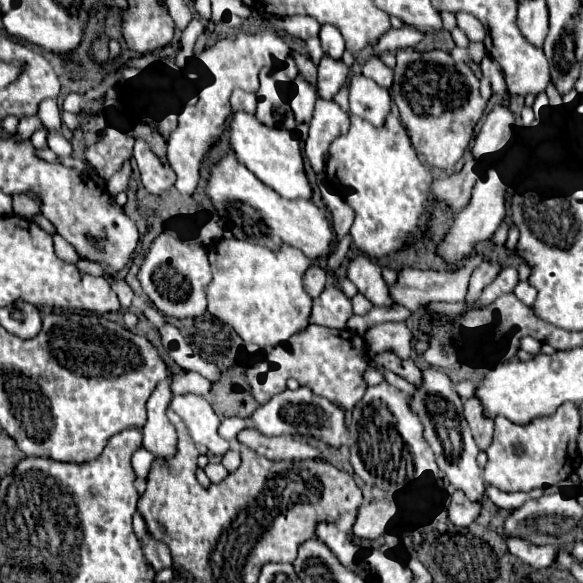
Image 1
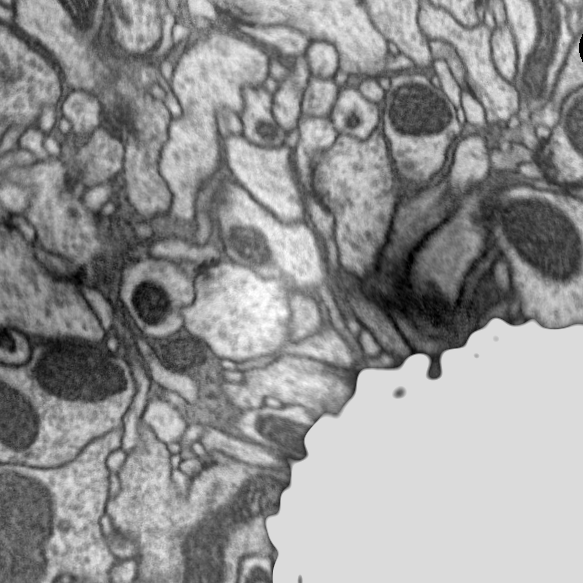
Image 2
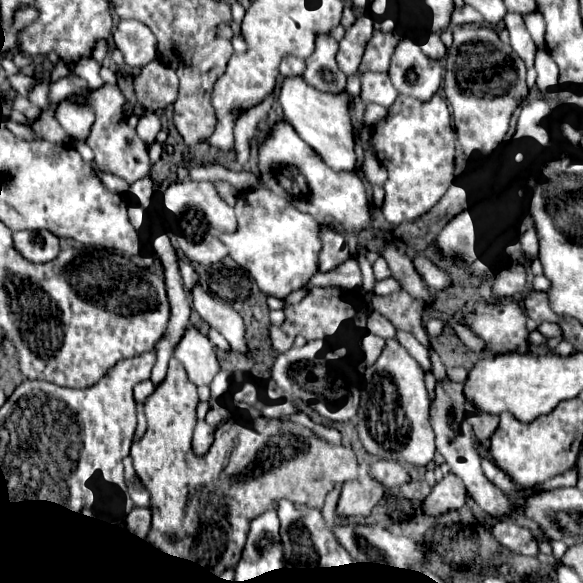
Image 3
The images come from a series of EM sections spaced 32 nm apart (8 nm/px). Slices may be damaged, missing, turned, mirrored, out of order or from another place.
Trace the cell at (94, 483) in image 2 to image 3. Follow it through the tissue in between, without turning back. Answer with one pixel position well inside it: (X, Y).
(51, 451)

